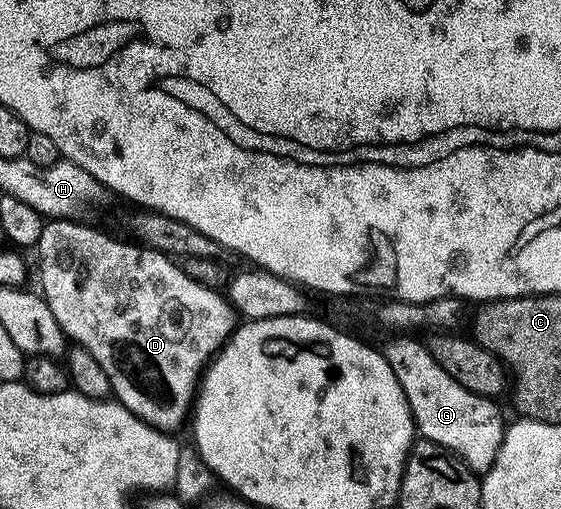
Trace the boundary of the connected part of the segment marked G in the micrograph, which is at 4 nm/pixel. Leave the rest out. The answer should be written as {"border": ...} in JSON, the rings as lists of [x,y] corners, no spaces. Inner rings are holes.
{"border":[[[392,337],[389,339],[392,340],[386,345],[383,344],[382,350],[390,369],[394,369],[394,373],[402,385],[402,393],[406,393],[406,401],[410,405],[410,413],[412,420],[416,423],[417,432],[423,438],[429,439],[430,442],[445,447],[472,471],[477,473],[489,471],[498,457],[498,449],[502,445],[506,430],[506,418],[504,419],[503,413],[500,412],[499,402],[496,399],[487,399],[481,395],[470,393],[470,389],[458,385],[458,381],[454,381],[454,377],[450,377],[450,373],[446,373],[446,369],[442,369],[442,365],[438,365],[438,361],[434,361],[427,346],[416,340],[419,338]]]}

